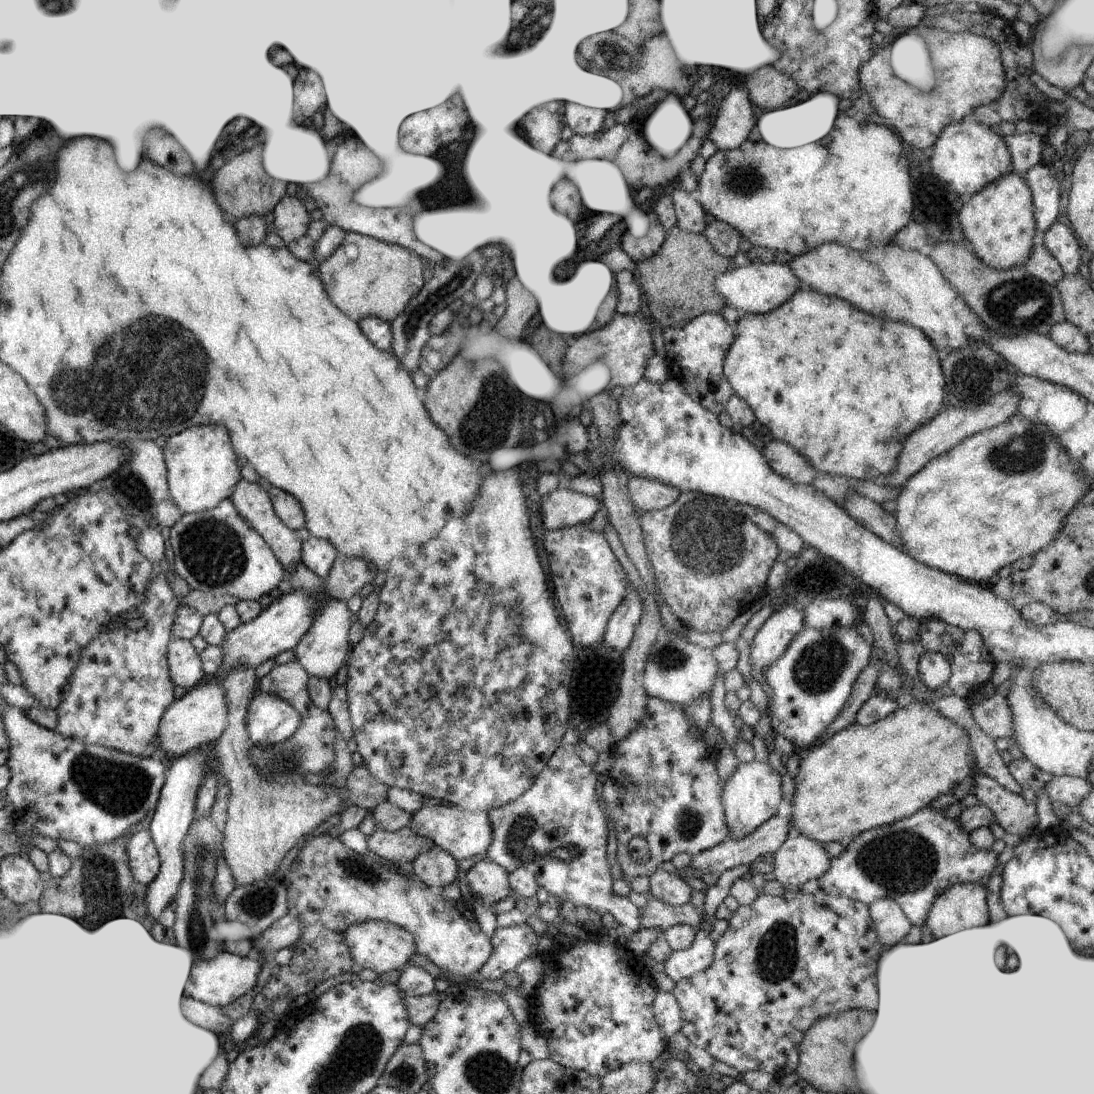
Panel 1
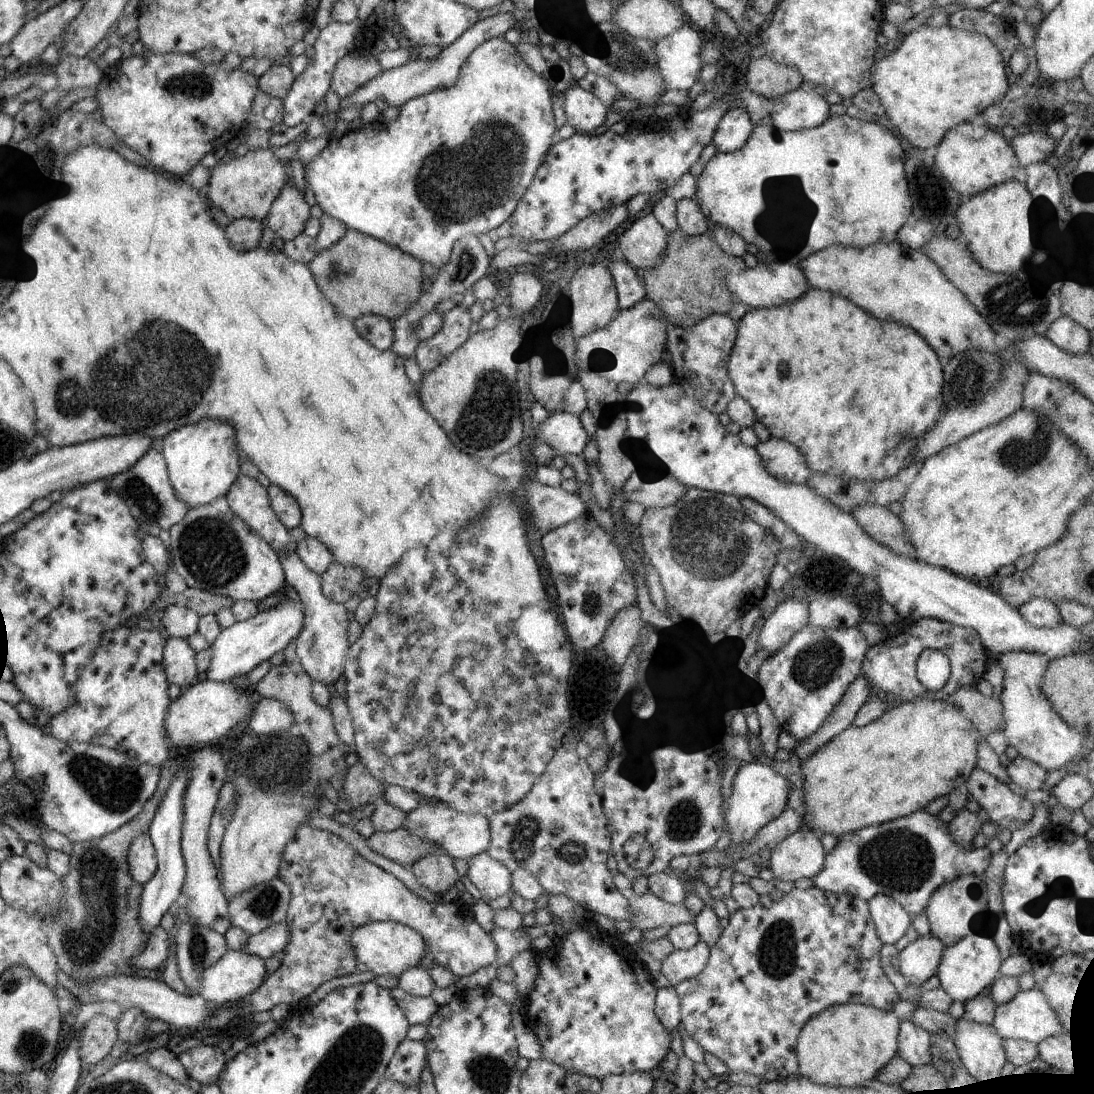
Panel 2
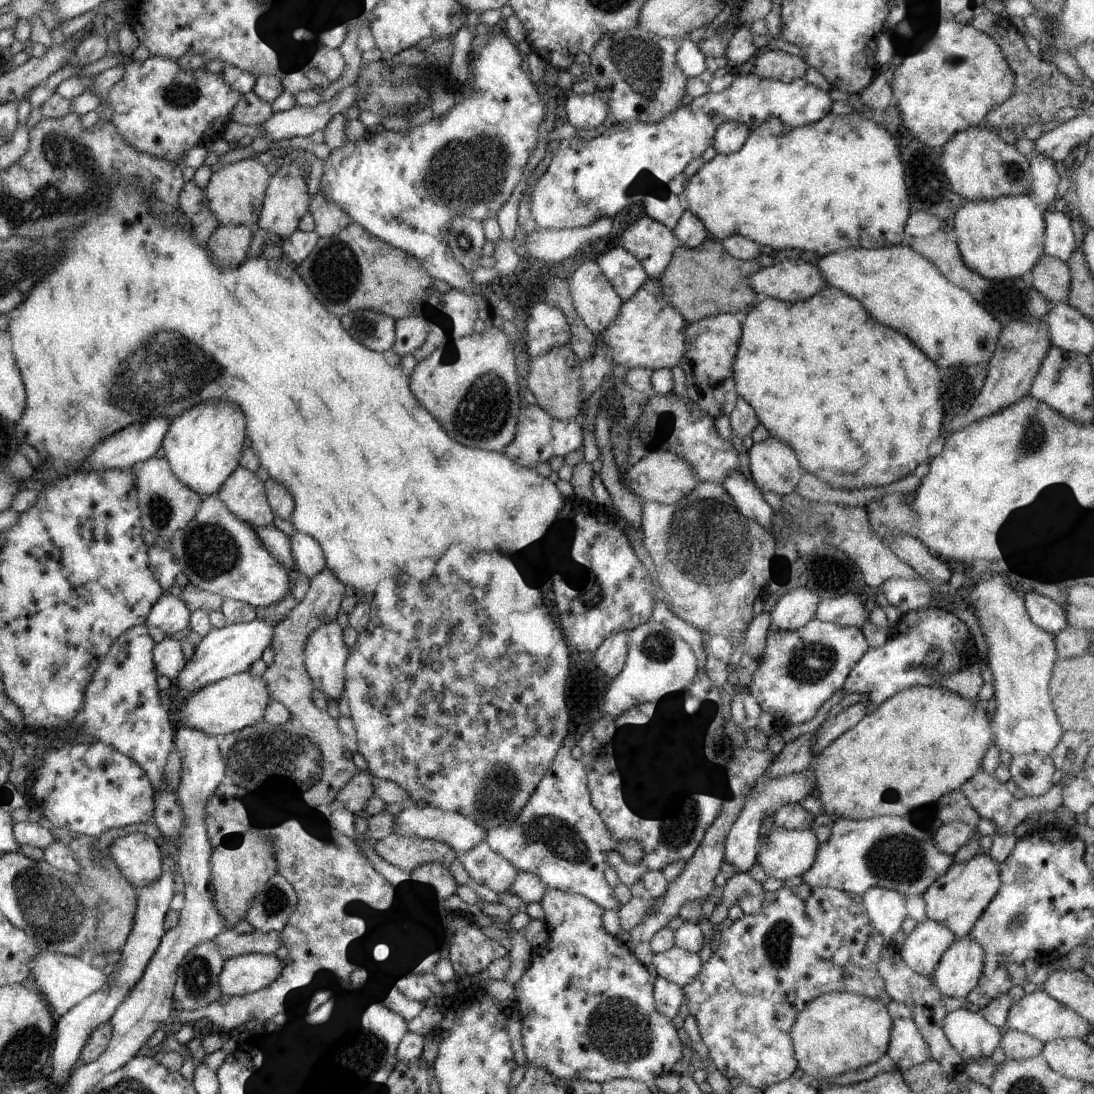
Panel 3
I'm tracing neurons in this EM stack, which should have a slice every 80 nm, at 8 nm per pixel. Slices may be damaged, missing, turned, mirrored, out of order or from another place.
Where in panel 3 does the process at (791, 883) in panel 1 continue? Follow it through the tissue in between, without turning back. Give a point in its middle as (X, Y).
(786, 855)

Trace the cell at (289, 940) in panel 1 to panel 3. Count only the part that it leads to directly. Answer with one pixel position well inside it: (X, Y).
(231, 944)

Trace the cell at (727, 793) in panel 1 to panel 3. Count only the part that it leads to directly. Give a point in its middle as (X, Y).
(769, 795)

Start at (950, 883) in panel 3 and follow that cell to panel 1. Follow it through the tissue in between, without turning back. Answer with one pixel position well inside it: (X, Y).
(962, 911)

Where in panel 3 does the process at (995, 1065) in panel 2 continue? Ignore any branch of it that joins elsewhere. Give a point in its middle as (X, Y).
(972, 1036)

